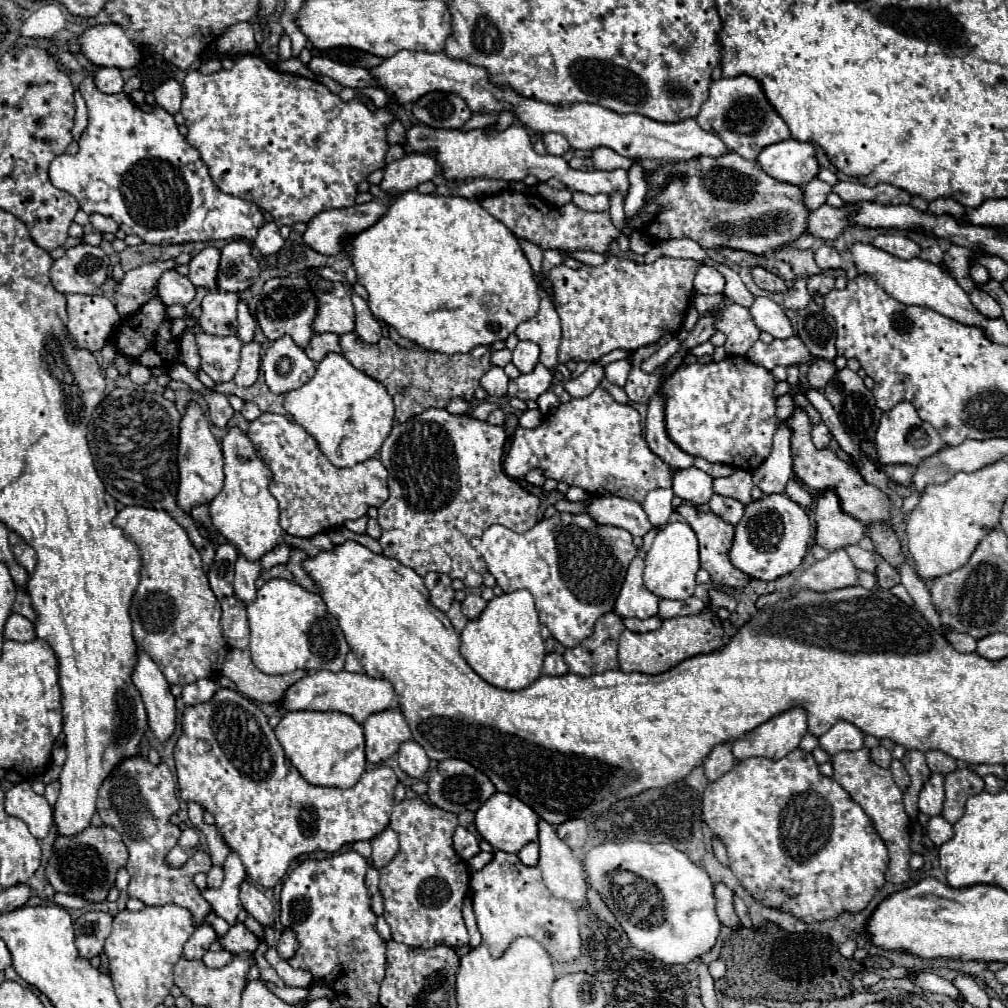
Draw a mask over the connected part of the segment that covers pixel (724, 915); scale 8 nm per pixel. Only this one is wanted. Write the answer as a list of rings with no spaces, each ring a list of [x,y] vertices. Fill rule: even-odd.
[[[723,883],[715,885],[715,899],[717,899],[717,915],[725,927],[737,927],[739,917],[733,907],[733,891]]]

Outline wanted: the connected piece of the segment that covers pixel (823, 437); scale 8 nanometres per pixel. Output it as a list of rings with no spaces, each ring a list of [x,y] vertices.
[[[819,423],[819,425],[815,425],[815,427],[813,427],[811,439],[813,439],[813,443],[815,443],[815,447],[817,447],[817,449],[829,447],[829,443],[831,443],[831,433],[829,433],[829,429],[825,427],[825,423]]]

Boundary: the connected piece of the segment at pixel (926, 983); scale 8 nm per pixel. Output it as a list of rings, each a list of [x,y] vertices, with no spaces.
[[[925,971],[915,973],[915,981],[913,983],[919,985],[919,987],[923,987],[923,989],[927,989],[927,991],[933,991],[933,993],[941,993],[941,995],[949,995],[949,997],[955,997],[955,999],[957,997],[963,999],[961,991],[951,981],[939,977],[935,973],[925,973]]]

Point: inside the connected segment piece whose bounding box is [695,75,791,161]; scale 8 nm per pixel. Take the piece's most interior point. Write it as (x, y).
(737, 111)

